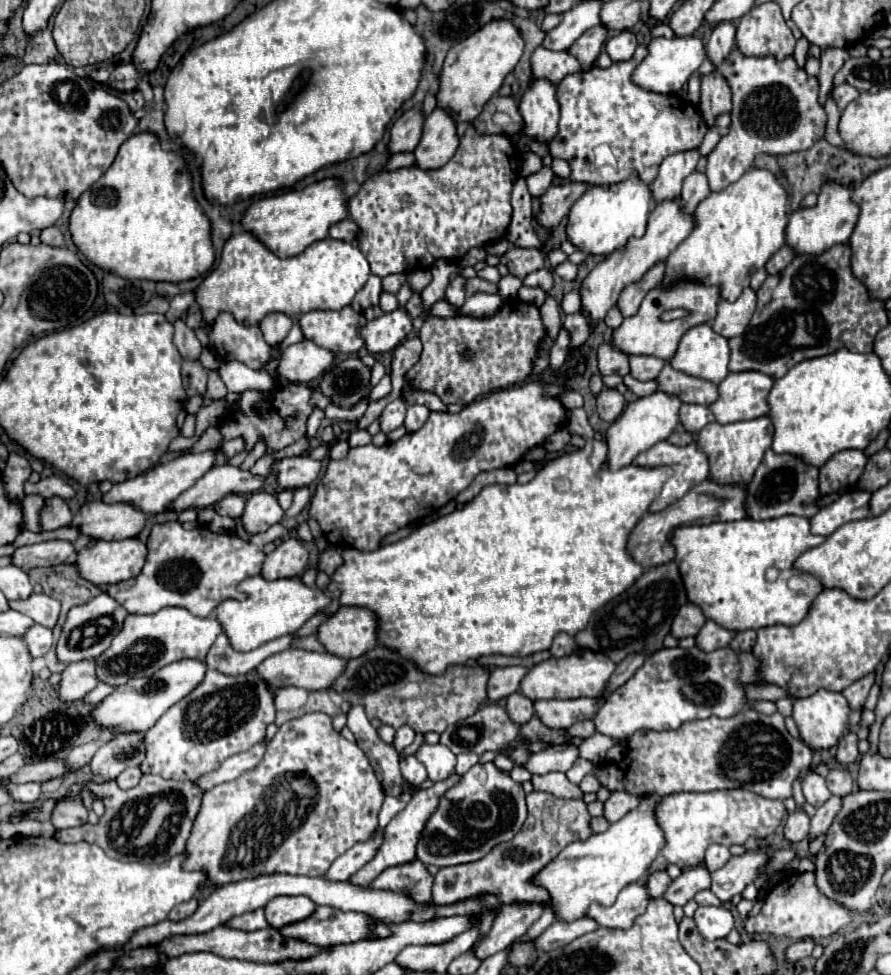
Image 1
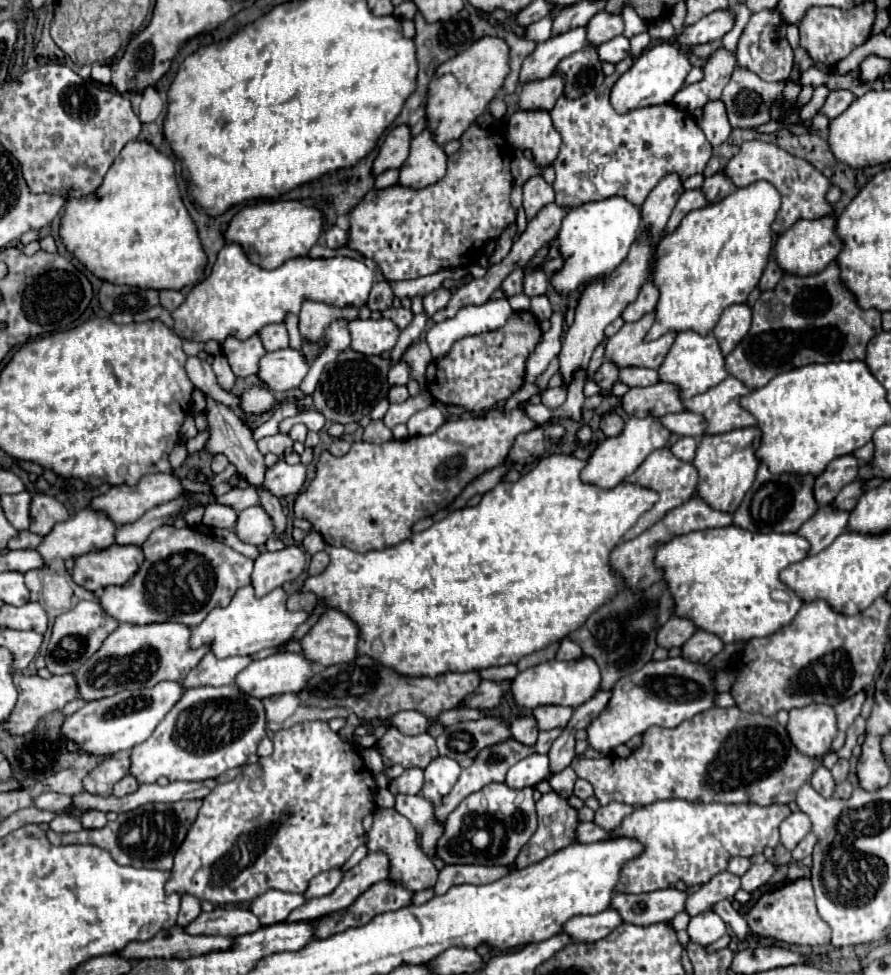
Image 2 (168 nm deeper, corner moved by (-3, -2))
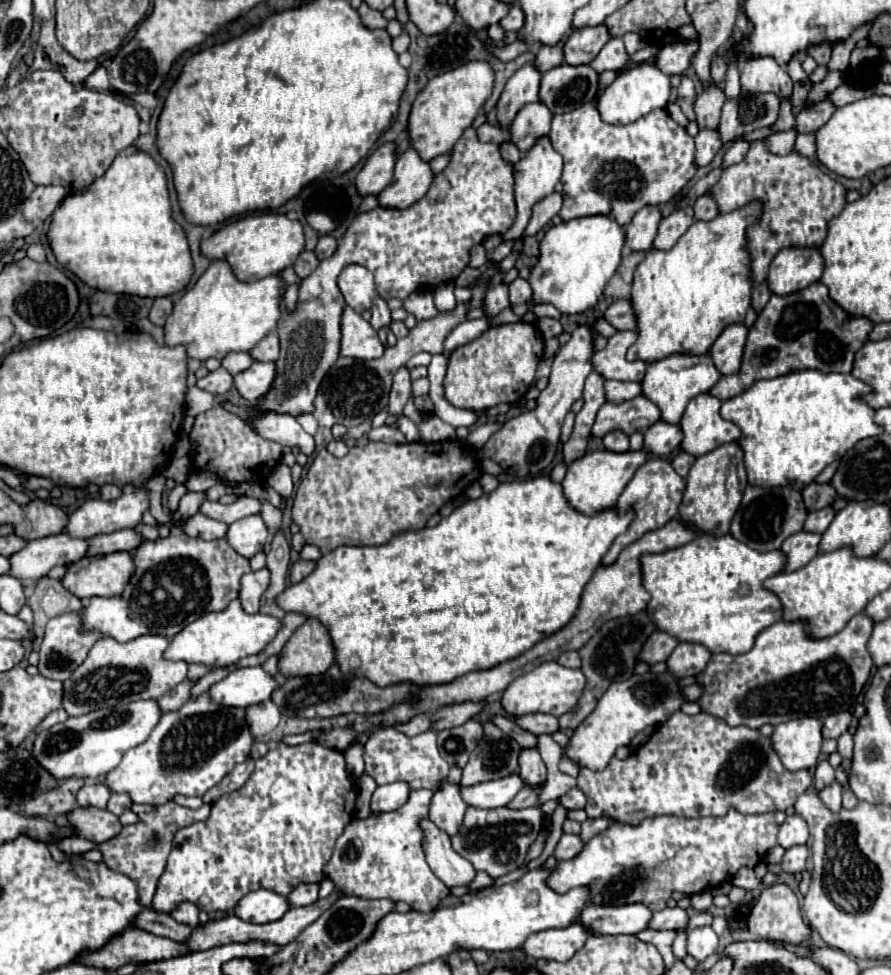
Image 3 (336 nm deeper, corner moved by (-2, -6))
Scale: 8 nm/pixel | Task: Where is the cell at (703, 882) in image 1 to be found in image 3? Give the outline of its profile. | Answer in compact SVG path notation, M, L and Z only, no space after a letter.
M585 906L577 916L577 924L585 926L593 936L637 934L647 928L653 912L647 906Z

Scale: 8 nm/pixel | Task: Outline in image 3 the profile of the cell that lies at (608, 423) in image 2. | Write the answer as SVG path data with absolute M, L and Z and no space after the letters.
M609 432L603 438L605 450L609 452L627 452L629 450L629 438L623 432Z

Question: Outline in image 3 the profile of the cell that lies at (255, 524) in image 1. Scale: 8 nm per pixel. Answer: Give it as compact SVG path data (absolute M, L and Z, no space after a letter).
M259 514L245 516L233 522L227 530L227 542L243 558L251 558L257 552L261 552L267 542L267 536L267 526Z

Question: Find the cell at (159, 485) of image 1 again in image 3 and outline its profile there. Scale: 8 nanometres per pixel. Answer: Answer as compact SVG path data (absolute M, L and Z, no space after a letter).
M125 486L121 498L117 498L117 500L111 500L111 502L105 502L101 498L87 500L81 508L77 508L69 516L69 524L67 524L65 530L73 538L89 540L89 538L93 538L97 534L111 534L111 532L117 532L117 530L123 530L123 528L135 528L141 522L141 516L143 516L143 512L147 508L149 508L147 488L145 486L141 486L141 488L137 488L137 486Z

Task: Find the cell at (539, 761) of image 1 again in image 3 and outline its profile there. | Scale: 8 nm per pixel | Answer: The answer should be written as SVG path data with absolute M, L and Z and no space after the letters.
M509 774L501 780L489 780L475 786L459 786L459 794L467 806L499 808L507 806L513 796L523 788L519 774Z

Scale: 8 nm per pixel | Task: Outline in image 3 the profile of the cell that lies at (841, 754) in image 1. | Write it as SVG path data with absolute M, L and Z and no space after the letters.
M837 782L825 786L825 790L819 792L819 798L831 812L841 810L841 786Z

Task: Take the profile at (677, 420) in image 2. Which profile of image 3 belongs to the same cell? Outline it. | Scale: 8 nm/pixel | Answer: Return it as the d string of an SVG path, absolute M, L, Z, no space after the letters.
M663 420L655 422L645 434L643 450L651 456L669 456L681 444L681 428L677 424L667 424Z

